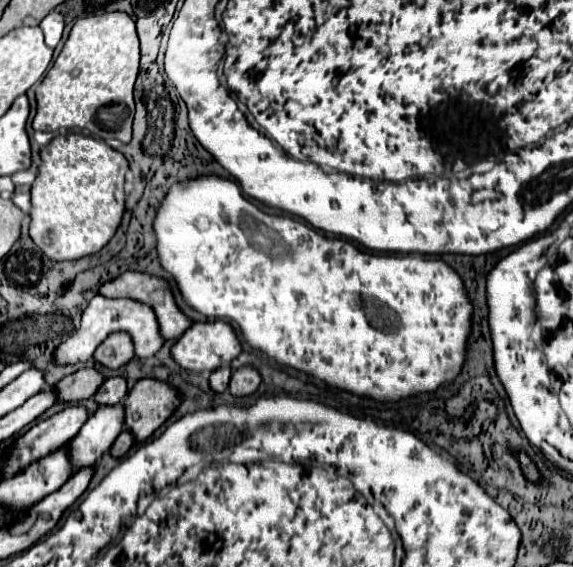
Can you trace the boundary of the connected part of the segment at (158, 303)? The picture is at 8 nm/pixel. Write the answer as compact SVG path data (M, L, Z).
M128 271L100 287L100 293L108 299L134 299L138 303L146 303L152 307L158 317L158 325L162 331L162 339L178 339L188 327L190 321L178 311L174 297L168 289L168 283L160 277L152 277L146 273Z

